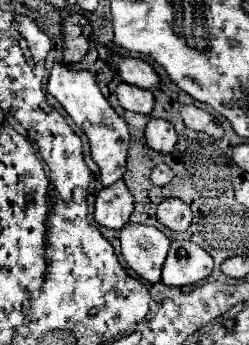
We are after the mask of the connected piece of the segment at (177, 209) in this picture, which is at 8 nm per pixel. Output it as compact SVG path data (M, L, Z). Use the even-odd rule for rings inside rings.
M164 199L158 205L158 221L172 231L186 231L192 223L190 207L180 199Z

